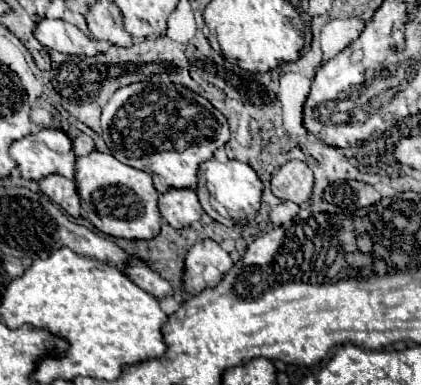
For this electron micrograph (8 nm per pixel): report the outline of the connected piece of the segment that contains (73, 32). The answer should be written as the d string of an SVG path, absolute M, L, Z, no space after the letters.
M39 20L35 26L35 38L43 46L63 54L93 56L99 52L89 36L85 36L77 26L65 20Z

